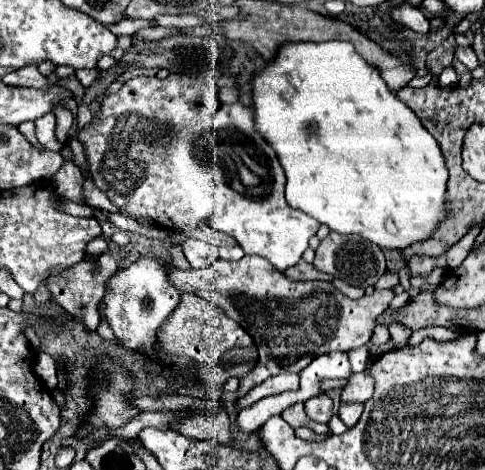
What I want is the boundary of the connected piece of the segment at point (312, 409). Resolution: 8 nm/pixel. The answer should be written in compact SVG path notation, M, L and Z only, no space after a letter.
M313 396L313 400L305 402L305 410L315 422L327 422L333 416L333 402L329 396Z

